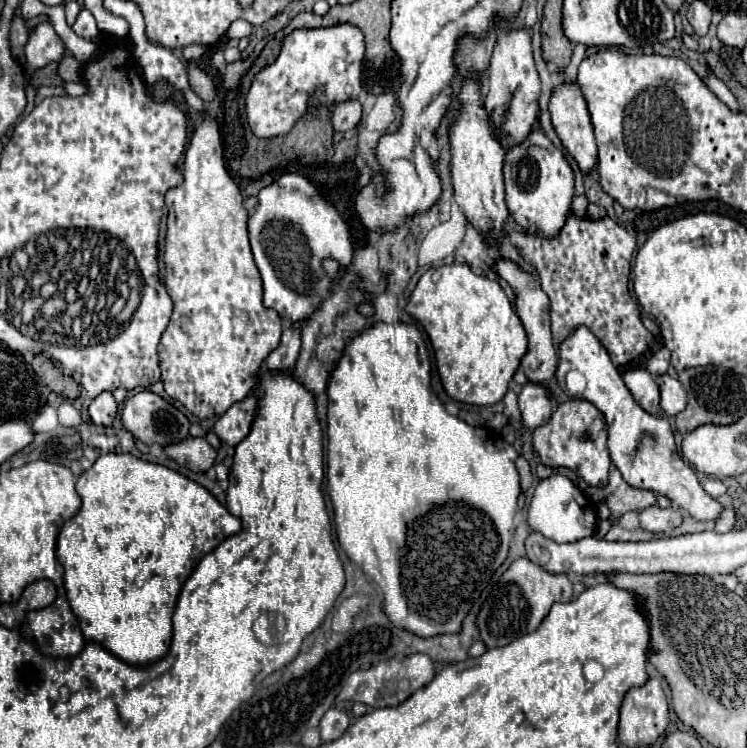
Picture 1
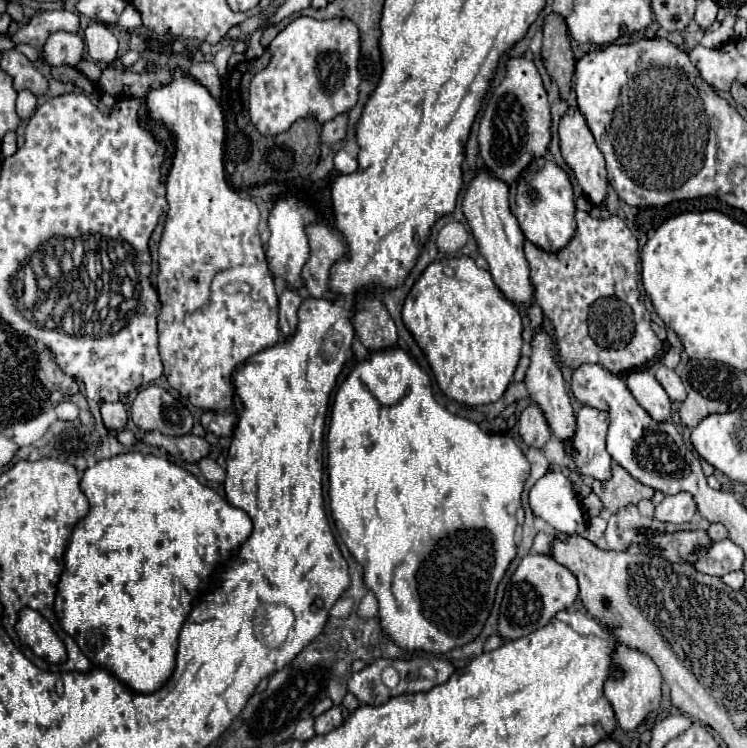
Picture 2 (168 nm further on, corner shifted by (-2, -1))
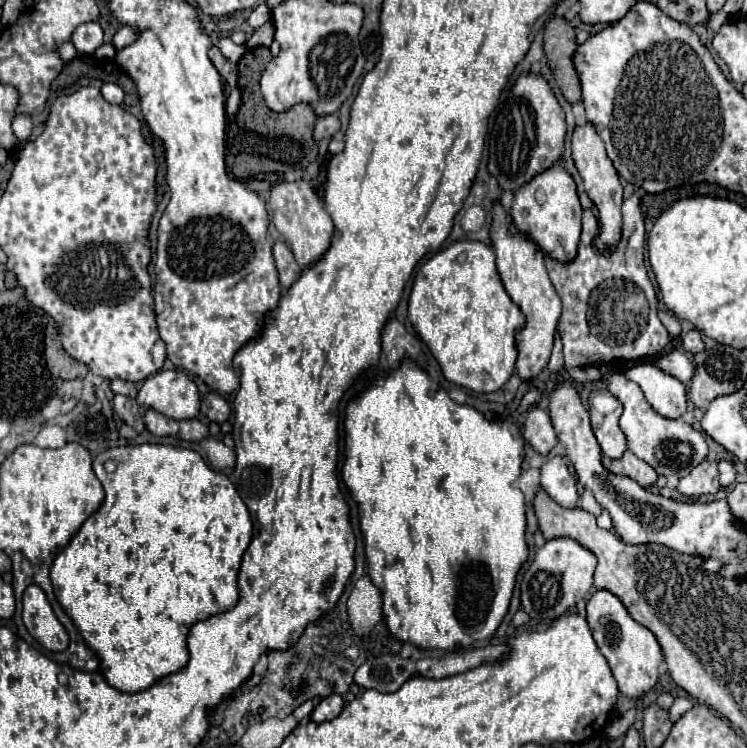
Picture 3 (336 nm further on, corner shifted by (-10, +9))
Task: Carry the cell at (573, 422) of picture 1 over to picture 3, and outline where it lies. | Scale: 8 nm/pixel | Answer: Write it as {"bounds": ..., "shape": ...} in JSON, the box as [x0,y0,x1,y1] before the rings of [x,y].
{"bounds":[590,390,626,459],"shape":[[[596,390],[590,394],[590,421],[602,453],[610,459],[620,459],[626,451],[624,433],[618,427],[622,405],[608,390]]]}

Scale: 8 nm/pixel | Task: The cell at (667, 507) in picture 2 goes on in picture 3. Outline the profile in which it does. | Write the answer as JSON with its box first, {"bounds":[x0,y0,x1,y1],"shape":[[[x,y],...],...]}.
{"bounds":[676,461,722,499],"shape":[[[704,461],[702,465],[698,465],[690,475],[682,477],[676,491],[680,495],[684,495],[686,499],[698,499],[700,495],[708,495],[708,493],[716,493],[720,491],[722,485],[718,483],[718,469],[716,463]]]}

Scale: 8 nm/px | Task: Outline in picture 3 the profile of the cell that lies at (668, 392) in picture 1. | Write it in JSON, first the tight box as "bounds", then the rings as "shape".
{"bounds":[658,349,694,383],"shape":[[[674,349],[668,355],[664,355],[658,361],[658,367],[682,383],[688,383],[694,377],[694,367],[692,367],[690,359],[686,357],[686,353],[680,349]]]}

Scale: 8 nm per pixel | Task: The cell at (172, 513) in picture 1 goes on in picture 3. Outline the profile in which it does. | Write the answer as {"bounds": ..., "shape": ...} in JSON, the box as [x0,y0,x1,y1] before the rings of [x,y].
{"bounds":[50,443,254,693],"shape":[[[156,443],[125,445],[116,447],[116,449],[106,449],[104,453],[100,453],[94,459],[92,469],[94,469],[96,477],[100,479],[100,483],[104,487],[106,499],[100,505],[100,509],[84,521],[84,525],[74,535],[74,539],[66,545],[62,555],[54,559],[52,569],[50,569],[50,579],[52,579],[54,591],[56,591],[58,603],[70,615],[70,619],[78,627],[80,635],[84,637],[86,645],[98,655],[98,659],[100,659],[100,673],[104,673],[104,677],[116,689],[136,693],[136,691],[148,689],[158,679],[168,677],[172,673],[178,673],[180,669],[186,667],[186,663],[188,663],[186,635],[188,635],[188,629],[196,621],[206,619],[206,617],[216,615],[216,613],[222,613],[222,611],[226,611],[226,609],[230,609],[230,607],[234,607],[238,603],[236,579],[238,579],[242,555],[244,555],[244,551],[248,549],[248,545],[252,541],[254,527],[252,527],[250,513],[248,513],[244,501],[240,499],[240,495],[236,493],[234,485],[230,483],[230,479],[226,475],[222,475],[222,473],[212,471],[196,451],[182,449],[182,447],[178,446],[156,445]]]}

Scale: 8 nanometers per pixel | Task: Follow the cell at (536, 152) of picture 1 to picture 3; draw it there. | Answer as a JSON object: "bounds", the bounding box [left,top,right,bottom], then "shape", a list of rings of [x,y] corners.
{"bounds":[510,161,584,261],"shape":[[[558,161],[514,193],[510,215],[514,219],[516,229],[528,233],[542,251],[550,253],[556,261],[572,261],[578,249],[582,211],[584,209],[576,193],[576,183]]]}

